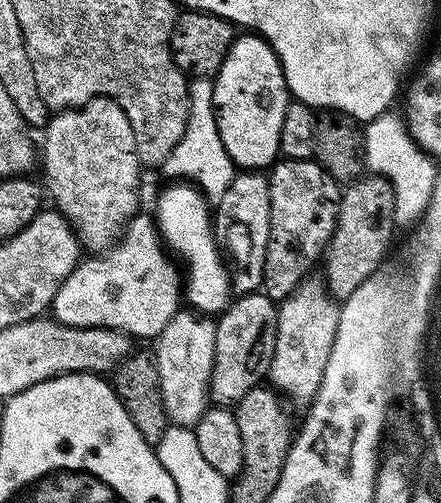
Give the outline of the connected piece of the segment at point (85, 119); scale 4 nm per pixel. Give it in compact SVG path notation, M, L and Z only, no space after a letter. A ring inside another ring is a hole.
M90 99L80 107L52 114L41 139L41 171L54 210L66 217L84 248L106 253L122 239L139 207L137 141L125 109L112 99Z

